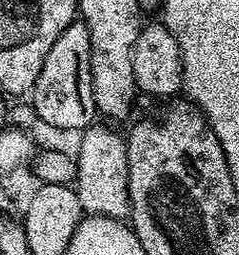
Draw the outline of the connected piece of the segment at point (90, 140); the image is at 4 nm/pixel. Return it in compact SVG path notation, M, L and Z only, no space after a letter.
M94 123L80 134L81 142L75 150L77 160L77 179L75 188L81 204L81 212L96 217L113 217L125 221L129 211L129 164L127 163L126 134L116 133L109 123Z

